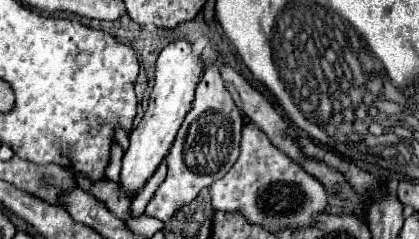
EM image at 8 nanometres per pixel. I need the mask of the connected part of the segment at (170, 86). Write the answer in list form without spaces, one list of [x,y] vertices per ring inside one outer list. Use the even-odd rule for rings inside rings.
[[[173,41],[161,51],[157,59],[155,87],[149,99],[149,109],[145,111],[141,123],[131,131],[131,145],[123,155],[119,175],[119,189],[123,195],[133,197],[135,193],[139,193],[143,185],[149,181],[149,177],[155,173],[163,157],[169,153],[177,131],[187,111],[191,109],[191,99],[197,87],[199,73],[201,73],[201,61],[193,57],[191,45],[187,41]]]

